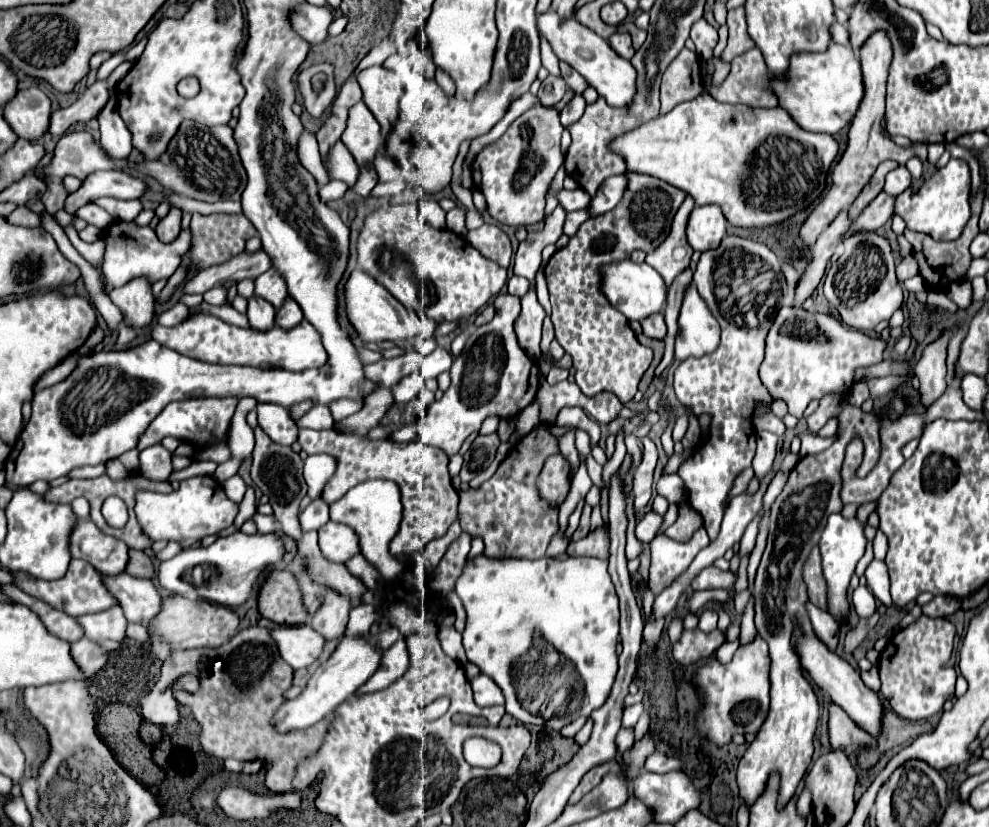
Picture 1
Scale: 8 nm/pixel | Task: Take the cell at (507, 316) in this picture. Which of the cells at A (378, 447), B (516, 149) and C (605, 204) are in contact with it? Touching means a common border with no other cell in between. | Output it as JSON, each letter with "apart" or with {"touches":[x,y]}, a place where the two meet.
{"A":{"touches":[437,448]},"B":"apart","C":"apart"}

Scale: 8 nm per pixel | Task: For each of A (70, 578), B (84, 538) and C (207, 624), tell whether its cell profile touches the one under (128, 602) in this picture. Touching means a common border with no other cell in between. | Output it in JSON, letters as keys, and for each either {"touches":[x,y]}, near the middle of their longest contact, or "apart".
{"A":{"touches":[109,590]},"B":{"touches":[114,575]},"C":{"touches":[158,614]}}

